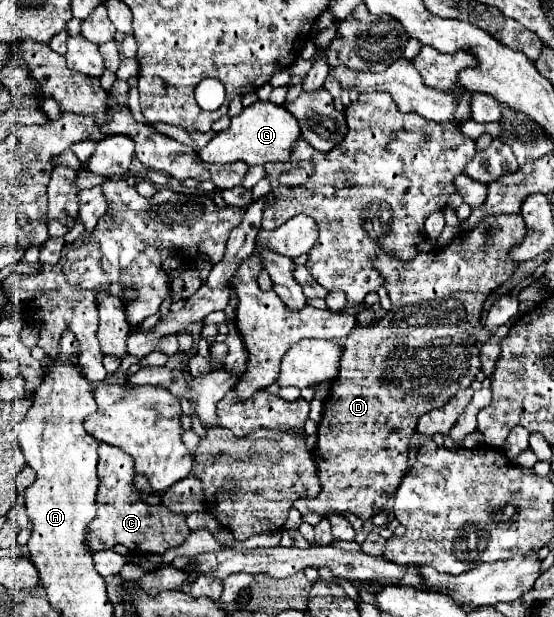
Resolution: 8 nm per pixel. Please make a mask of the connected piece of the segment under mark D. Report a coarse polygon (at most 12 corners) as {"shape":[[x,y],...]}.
{"shape":[[526,225],[372,259],[392,309],[344,343],[302,515],[384,509],[420,415],[470,387],[468,329]]}

